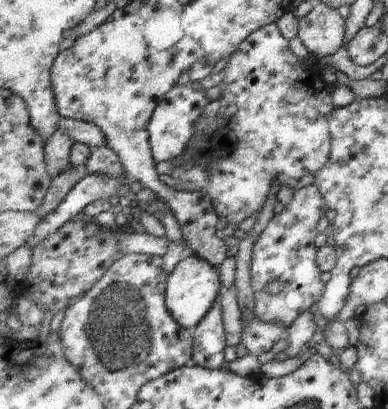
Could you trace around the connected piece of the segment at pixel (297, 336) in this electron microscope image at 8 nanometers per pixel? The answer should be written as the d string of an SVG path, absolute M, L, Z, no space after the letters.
M307 310L303 312L289 327L288 340L290 346L285 351L291 358L299 357L307 349L313 350L315 338L313 335L319 331L315 317L313 317L314 310Z

